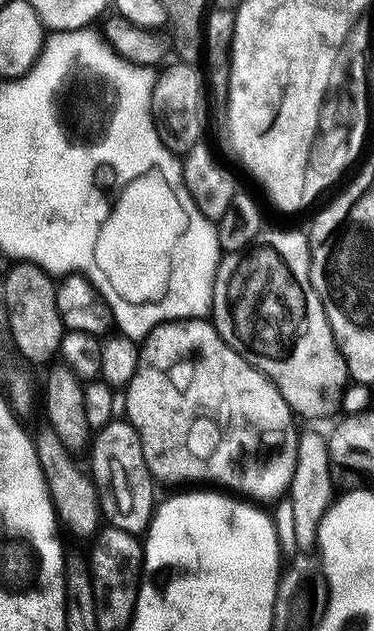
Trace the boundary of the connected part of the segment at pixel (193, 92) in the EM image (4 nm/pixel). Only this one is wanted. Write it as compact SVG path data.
M194 63L173 64L167 64L161 70L163 73L154 77L152 111L150 114L162 142L175 155L185 155L193 145L197 145L203 140L202 132L206 129L206 101L202 98L204 73Z

